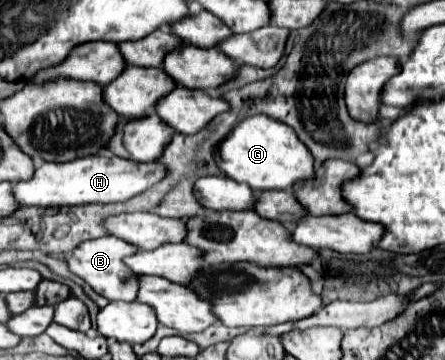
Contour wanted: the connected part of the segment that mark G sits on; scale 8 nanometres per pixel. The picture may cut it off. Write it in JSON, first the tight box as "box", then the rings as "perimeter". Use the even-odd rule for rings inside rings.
{"box":[215,116,315,194],"perimeter":[[[251,116],[239,122],[217,146],[215,160],[229,178],[249,184],[257,194],[265,190],[287,190],[297,182],[305,182],[315,176],[315,160],[293,128],[267,116]]]}

